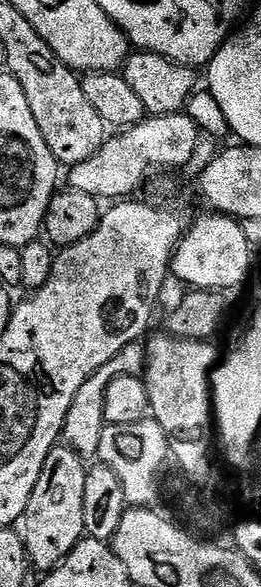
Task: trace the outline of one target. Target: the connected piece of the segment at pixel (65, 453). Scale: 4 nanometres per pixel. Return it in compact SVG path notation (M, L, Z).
M56 444L49 452L45 468L37 480L37 488L33 488L33 496L29 496L29 504L21 519L27 556L36 571L56 570L73 552L76 544L83 541L87 532L85 486L88 469L88 463L71 446Z

